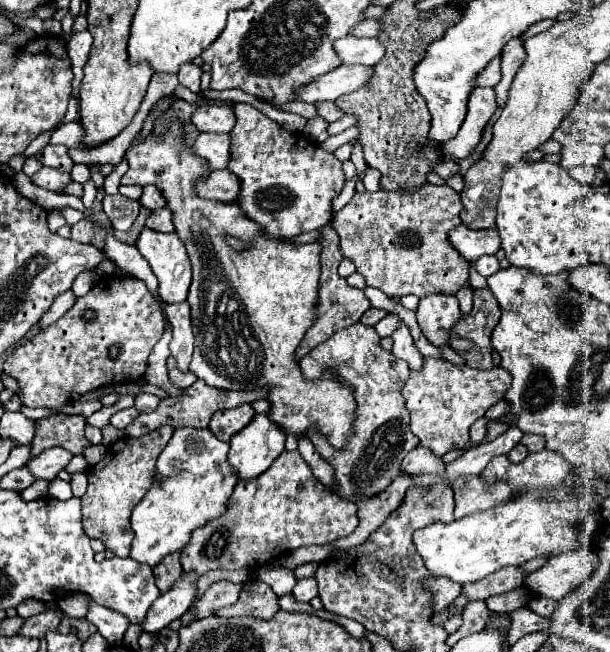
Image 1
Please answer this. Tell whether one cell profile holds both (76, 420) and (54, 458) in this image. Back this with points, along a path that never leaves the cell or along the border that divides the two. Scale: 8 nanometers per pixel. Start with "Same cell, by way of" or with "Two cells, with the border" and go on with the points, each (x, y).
Two cells, with the border (30, 462), (33, 459), (36, 459), (41, 453), (43, 453), (43, 451), (52, 449), (53, 447), (62, 447), (67, 451), (72, 451), (74, 456)

